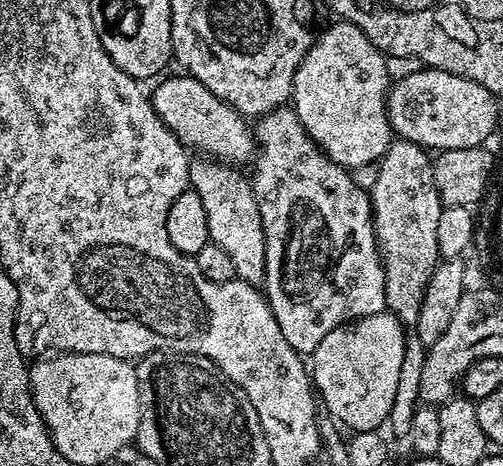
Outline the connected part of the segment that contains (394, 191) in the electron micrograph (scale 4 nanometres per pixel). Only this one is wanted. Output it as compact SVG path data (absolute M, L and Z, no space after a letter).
M335 21L332 27L327 27L320 35L318 32L314 36L301 65L295 70L290 102L301 125L334 163L340 163L348 169L356 169L355 167L363 167L366 163L381 158L388 150L387 171L376 177L375 188L372 186L369 194L375 216L375 238L379 240L379 254L383 256L387 311L397 316L403 322L404 328L411 329L418 321L431 274L441 261L437 249L437 221L441 221L444 205L437 193L437 181L433 181L432 156L424 148L405 139L396 138L391 147L393 130L387 116L388 90L387 56L375 48L373 41L369 41L369 37L361 33L357 25Z

